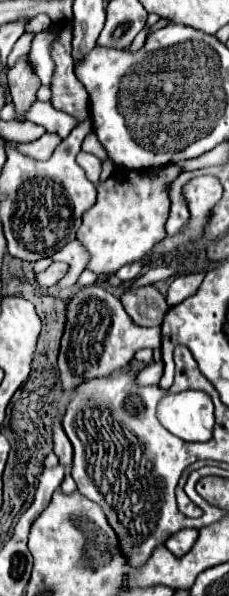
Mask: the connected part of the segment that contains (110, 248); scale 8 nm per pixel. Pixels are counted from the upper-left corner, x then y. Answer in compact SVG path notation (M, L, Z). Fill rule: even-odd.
M174 163L152 175L116 167L106 181L98 183L98 199L88 211L84 211L82 225L76 233L78 241L90 253L90 271L98 275L112 275L122 265L128 265L150 253L150 249L166 237L164 225L170 211L168 187L180 173L182 167Z

